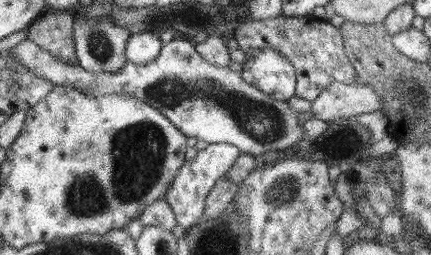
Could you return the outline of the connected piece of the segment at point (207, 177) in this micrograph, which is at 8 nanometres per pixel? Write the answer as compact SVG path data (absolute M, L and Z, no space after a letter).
M228 143L208 144L200 151L192 151L184 160L182 167L174 174L174 179L168 186L165 200L176 214L176 223L185 230L195 226L202 219L206 200L214 184L234 165L237 157L242 154L235 146Z

